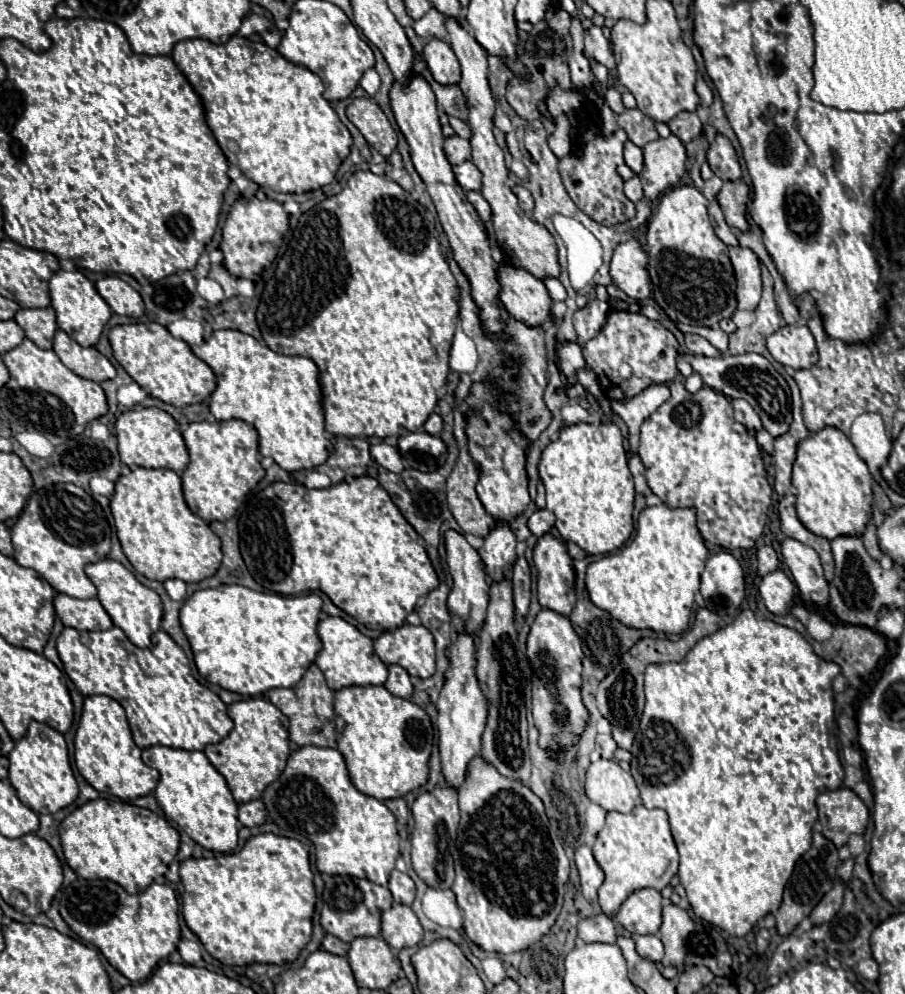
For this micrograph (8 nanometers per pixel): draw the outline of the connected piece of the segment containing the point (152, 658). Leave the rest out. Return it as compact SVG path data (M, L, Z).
M112 627L108 631L64 629L62 635L58 637L58 655L64 663L64 671L68 673L68 677L72 679L72 683L78 687L82 695L86 697L88 695L108 695L126 709L126 717L128 717L128 723L134 735L134 743L140 749L146 749L152 745L164 745L172 749L204 751L206 745L222 741L234 727L232 719L228 717L228 707L222 703L222 699L214 691L200 685L192 677L192 669L190 669L190 661L186 653L162 629L152 635L152 645L146 649L140 649L134 643L130 643L130 639L118 627Z

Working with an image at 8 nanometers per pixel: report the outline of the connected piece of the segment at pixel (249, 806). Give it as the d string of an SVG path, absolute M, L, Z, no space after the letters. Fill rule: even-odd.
M256 799L256 801L248 801L248 803L242 803L238 807L238 821L246 827L258 827L266 821L266 807L262 805L262 799Z

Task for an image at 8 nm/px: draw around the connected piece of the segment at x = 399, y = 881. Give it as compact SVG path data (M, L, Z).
M392 871L390 875L390 883L388 883L388 889L392 891L392 897L394 897L394 903L402 903L402 905L412 905L414 897L416 897L416 885L414 881L402 873L402 871Z

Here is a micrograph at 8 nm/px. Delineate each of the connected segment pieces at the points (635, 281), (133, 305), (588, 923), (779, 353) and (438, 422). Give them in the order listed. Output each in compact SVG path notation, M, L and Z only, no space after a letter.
M636 239L624 241L614 249L610 263L612 283L634 301L646 301L650 295L646 261L648 255Z
M104 277L96 283L96 289L114 313L128 317L140 317L144 313L144 301L140 293L132 289L126 281L118 277Z
M604 913L588 917L578 925L578 937L584 943L616 943L618 935L614 919Z
M786 325L766 339L766 347L778 363L796 371L810 369L818 361L816 343L808 327Z
M432 413L430 417L428 417L428 421L424 423L424 429L430 433L430 435L440 435L442 433L442 417L438 415L438 413Z

